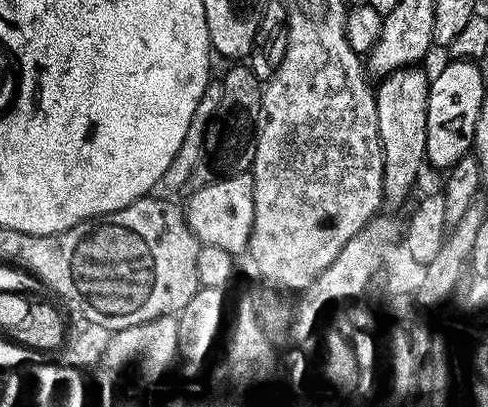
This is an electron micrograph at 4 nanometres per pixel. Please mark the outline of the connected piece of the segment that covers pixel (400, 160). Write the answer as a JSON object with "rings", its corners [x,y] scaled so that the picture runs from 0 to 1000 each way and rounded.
{"rings":[[[859,160],[826,162],[822,172],[793,184],[781,211],[768,214],[775,324],[787,366],[787,496],[820,506],[836,486],[861,415],[871,415],[873,391],[873,275],[877,273],[877,216],[881,182],[861,172]]]}

